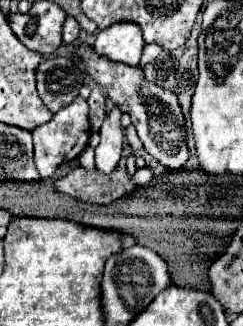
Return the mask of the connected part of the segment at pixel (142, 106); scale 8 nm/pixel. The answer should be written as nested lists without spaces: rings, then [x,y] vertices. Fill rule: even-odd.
[[[82,43],[74,51],[74,61],[86,65],[88,75],[94,79],[96,85],[104,89],[108,99],[122,111],[132,117],[132,125],[138,131],[138,137],[144,143],[144,149],[158,159],[166,169],[180,169],[188,161],[188,147],[186,147],[186,131],[184,131],[184,115],[180,111],[178,99],[172,91],[150,83],[144,77],[142,67],[128,67],[122,63],[112,63],[108,57],[102,57],[94,51],[92,45]]]

